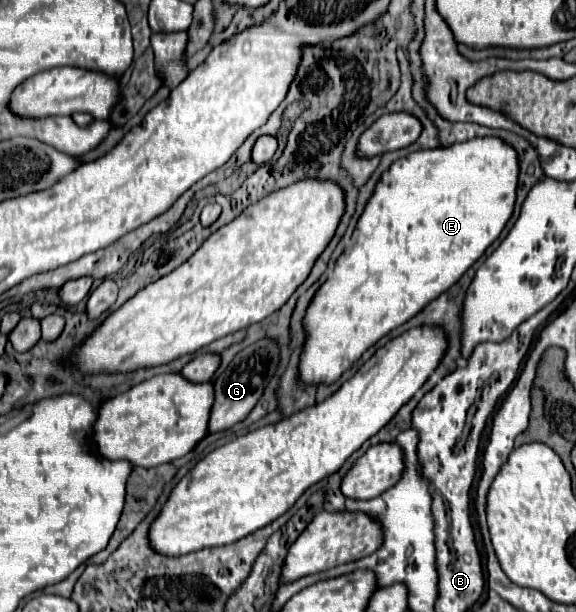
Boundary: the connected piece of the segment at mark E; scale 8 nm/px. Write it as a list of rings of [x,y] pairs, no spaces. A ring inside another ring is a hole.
[[[474,138],[448,148],[418,150],[384,170],[356,222],[350,244],[306,308],[302,320],[306,340],[300,354],[298,380],[308,386],[334,384],[382,336],[408,322],[428,302],[454,286],[504,230],[514,210],[516,186],[518,154],[500,138]]]

